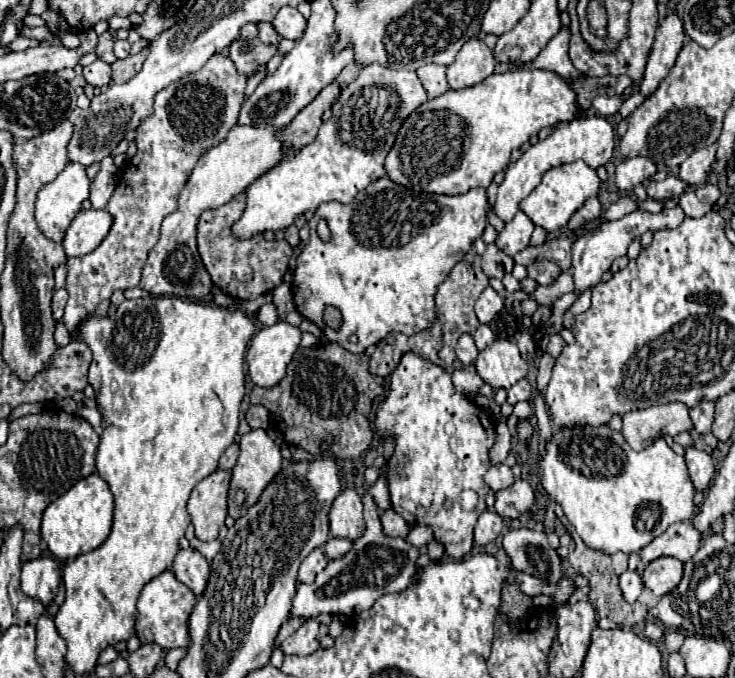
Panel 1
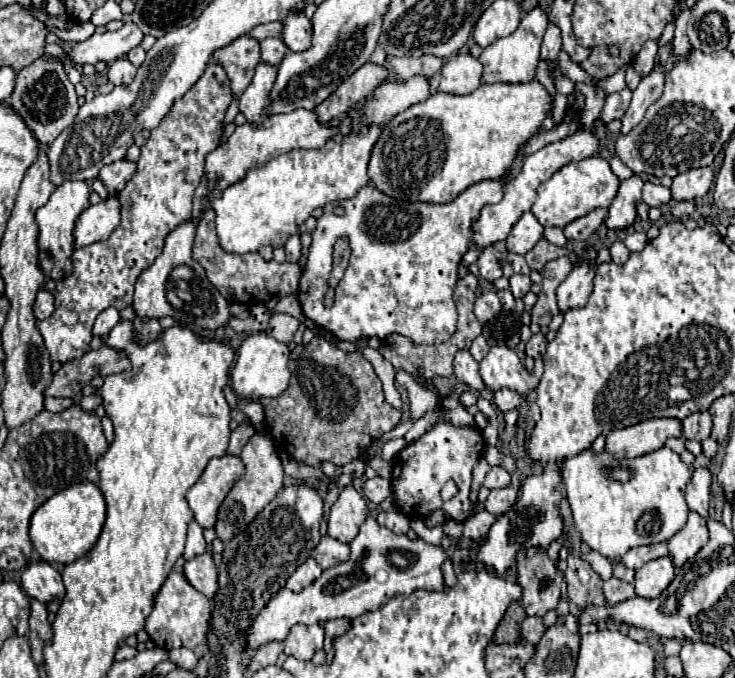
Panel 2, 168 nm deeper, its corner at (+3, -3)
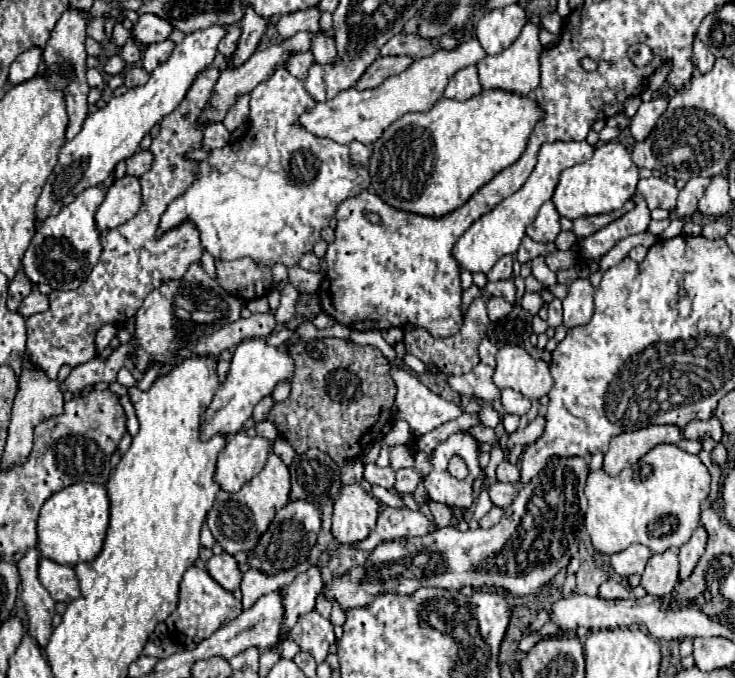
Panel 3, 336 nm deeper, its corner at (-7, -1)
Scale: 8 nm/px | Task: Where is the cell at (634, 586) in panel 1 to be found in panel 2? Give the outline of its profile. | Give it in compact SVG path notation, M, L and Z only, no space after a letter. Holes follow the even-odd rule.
M610 578L604 582L604 598L608 604L618 604L618 602L634 598L634 596L636 596L634 584L622 582L618 578Z

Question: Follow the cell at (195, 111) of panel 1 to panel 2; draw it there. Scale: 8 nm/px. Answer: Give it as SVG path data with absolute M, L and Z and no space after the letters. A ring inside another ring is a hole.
M212 62L202 78L174 102L166 120L150 130L150 138L142 146L138 170L118 194L122 204L120 226L108 236L108 240L74 250L72 276L58 282L52 292L56 310L50 318L36 322L50 352L50 360L64 364L82 358L90 350L96 316L108 306L124 310L132 304L134 284L142 270L162 254L166 236L192 218L192 198L204 174L204 158L220 142L222 120L230 102L230 80L224 68Z

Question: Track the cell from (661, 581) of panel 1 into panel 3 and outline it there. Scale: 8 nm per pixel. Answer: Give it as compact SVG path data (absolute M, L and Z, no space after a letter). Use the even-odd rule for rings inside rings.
M672 550L654 554L642 574L642 586L648 594L666 596L678 584L678 556Z

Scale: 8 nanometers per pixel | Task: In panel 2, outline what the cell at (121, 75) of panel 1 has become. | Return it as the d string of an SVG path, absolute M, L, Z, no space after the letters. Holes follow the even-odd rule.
M118 58L114 64L110 64L108 68L108 80L114 84L114 86L120 86L120 84L130 84L136 76L136 68L130 64L130 60L126 58Z

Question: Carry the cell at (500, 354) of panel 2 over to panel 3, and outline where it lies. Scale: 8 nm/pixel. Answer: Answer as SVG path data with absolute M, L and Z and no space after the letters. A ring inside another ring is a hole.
M506 344L496 354L494 384L500 390L514 388L530 400L540 400L552 390L554 380L548 363L536 361L521 346Z

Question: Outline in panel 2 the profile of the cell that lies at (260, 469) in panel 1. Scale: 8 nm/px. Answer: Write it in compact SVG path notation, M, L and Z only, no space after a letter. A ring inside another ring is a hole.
M254 434L248 444L242 448L242 460L246 464L246 474L232 486L232 490L228 492L226 500L222 502L220 510L218 510L218 520L216 520L216 538L222 542L232 540L236 534L244 532L248 528L248 524L256 518L256 514L270 502L274 500L274 496L280 492L282 488L282 480L284 480L284 470L282 470L282 462L274 452L274 442L272 438L268 438L266 434Z

